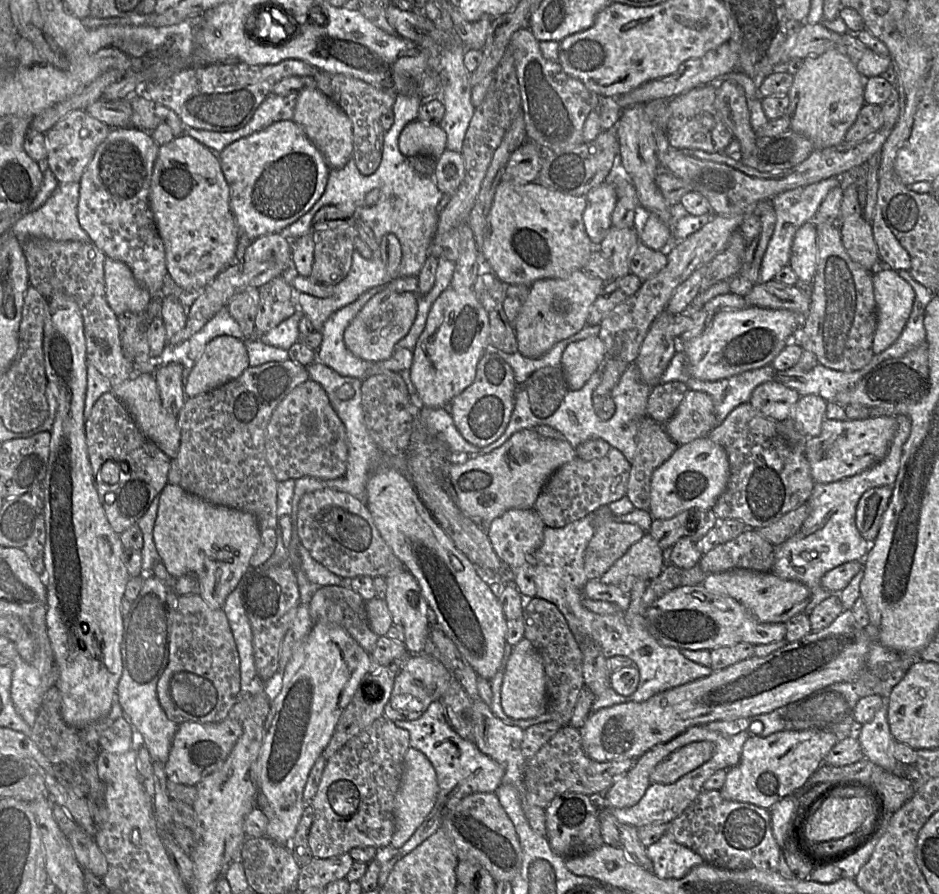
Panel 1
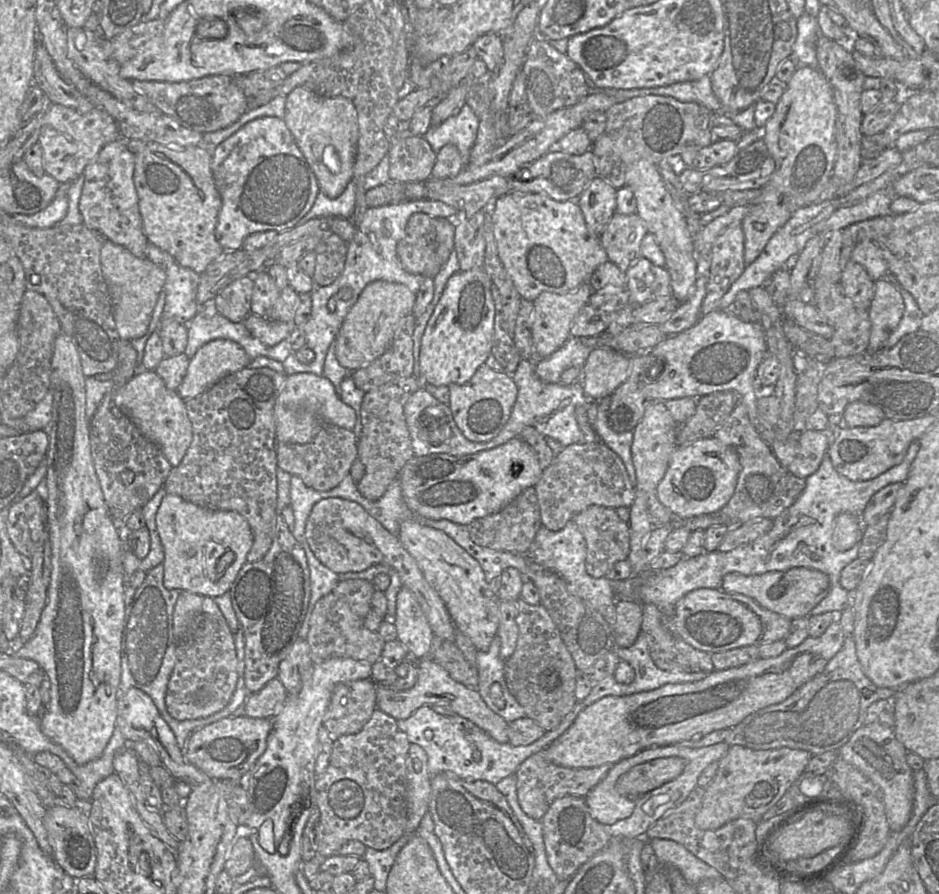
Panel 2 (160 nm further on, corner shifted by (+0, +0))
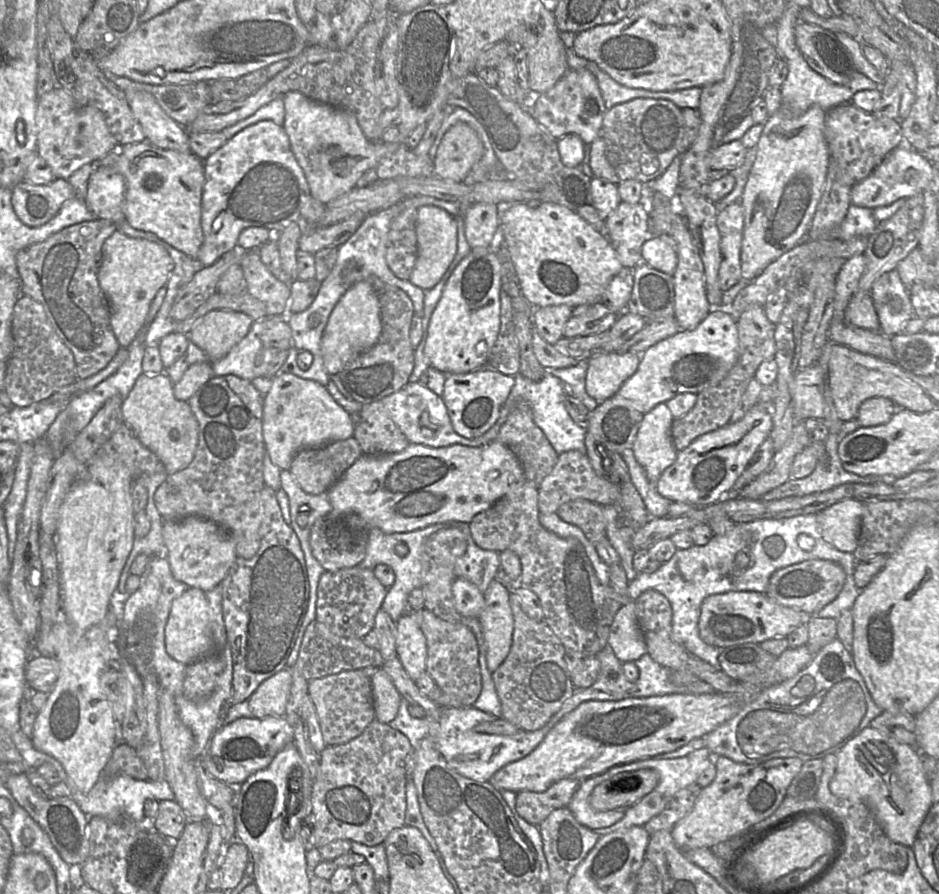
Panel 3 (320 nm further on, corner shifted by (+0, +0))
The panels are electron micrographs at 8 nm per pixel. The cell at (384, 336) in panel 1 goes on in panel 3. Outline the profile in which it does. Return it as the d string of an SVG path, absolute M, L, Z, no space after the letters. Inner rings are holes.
M368 281L354 284L335 305L322 334L321 352L328 374L337 375L358 355L372 348L381 330L380 305L373 286Z

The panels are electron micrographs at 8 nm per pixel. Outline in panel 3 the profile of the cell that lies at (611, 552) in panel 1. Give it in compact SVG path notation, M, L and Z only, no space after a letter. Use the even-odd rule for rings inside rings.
M577 499L562 504L558 517L582 530L586 538L595 545L606 538L606 521L601 506L585 499Z

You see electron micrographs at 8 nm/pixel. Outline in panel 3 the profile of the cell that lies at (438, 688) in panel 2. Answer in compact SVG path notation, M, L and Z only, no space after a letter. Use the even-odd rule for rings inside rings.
M383 669L374 673L371 684L376 720L389 724L398 713L402 697Z

